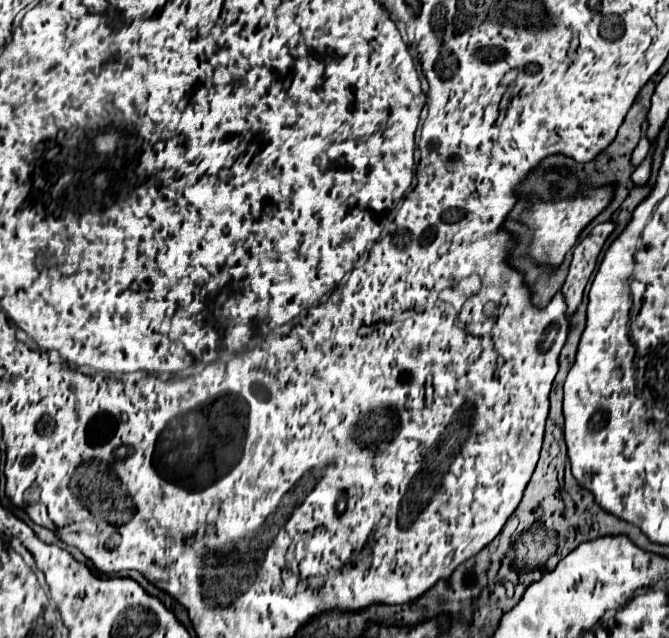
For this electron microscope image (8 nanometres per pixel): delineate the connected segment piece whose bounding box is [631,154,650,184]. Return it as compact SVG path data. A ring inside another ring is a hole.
M648 154L648 158L634 170L631 179L632 182L636 182L636 184L644 184L644 182L648 182L648 176L650 176L650 154Z

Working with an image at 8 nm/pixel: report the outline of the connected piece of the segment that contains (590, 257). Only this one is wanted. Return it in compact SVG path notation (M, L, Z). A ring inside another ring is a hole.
M604 222L604 224L598 224L590 230L590 234L574 248L574 258L572 258L572 264L570 264L570 272L568 272L568 278L562 286L562 292L566 296L566 302L568 302L568 316L578 308L580 300L582 300L582 294L584 294L584 288L590 280L590 274L596 266L596 258L606 242L606 236L614 230L614 224L612 222Z

